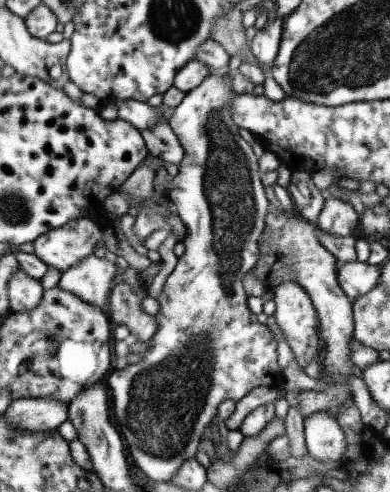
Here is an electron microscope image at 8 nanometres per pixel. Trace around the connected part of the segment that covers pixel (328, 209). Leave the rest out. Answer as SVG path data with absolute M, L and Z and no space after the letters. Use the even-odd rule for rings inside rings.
M327 198L317 219L317 224L325 233L345 237L352 235L359 221L360 215L349 202Z

